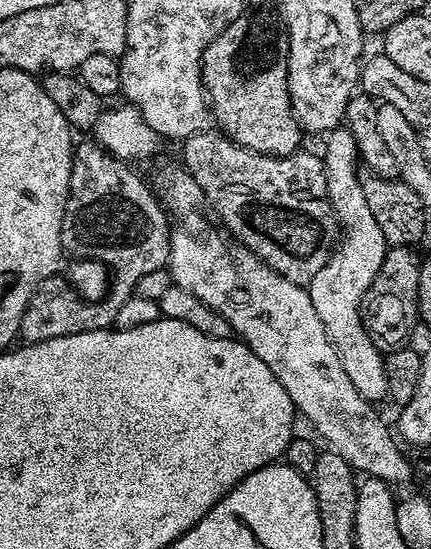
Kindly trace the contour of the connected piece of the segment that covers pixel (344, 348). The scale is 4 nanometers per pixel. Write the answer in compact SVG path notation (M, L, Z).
M339 127L325 141L326 189L330 192L334 216L338 218L340 240L328 263L324 263L324 267L320 267L320 271L316 271L310 280L308 292L312 307L316 307L316 315L320 315L320 323L324 323L324 331L328 331L332 347L336 347L336 355L340 355L340 367L344 367L348 379L352 379L352 387L360 391L364 400L378 403L381 397L387 396L386 359L383 350L377 349L364 331L362 300L372 279L376 279L380 271L380 263L384 263L388 246L376 218L372 211L368 211L368 199L362 190L362 177L358 173L360 158L356 139L352 139L345 127Z

